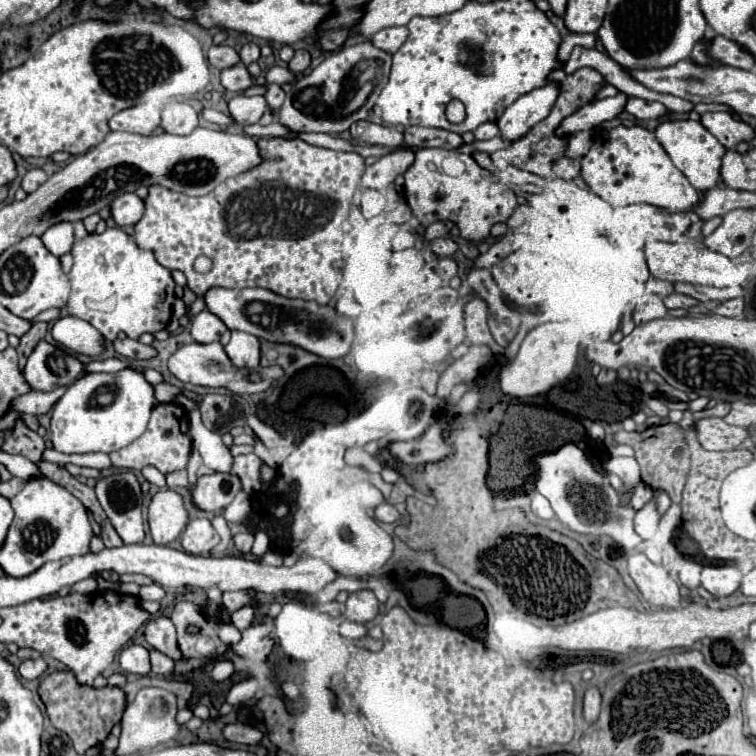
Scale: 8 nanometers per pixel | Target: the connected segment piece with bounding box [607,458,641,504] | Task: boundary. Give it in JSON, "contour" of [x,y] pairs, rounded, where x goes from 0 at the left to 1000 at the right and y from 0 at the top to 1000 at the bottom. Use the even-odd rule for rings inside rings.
{"contour":[[[808,606],[803,611],[803,624],[813,624],[824,635],[824,648],[819,648],[819,656],[821,667],[832,667],[837,648],[843,646],[843,640],[848,640],[845,614],[840,611],[840,606]]]}

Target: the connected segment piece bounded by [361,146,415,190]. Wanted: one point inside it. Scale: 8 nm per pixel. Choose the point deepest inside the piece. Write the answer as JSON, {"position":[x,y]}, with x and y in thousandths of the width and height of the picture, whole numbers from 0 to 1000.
{"position":[501,231]}

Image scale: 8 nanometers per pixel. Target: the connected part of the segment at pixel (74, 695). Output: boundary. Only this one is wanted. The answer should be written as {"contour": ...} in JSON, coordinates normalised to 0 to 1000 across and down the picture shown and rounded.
{"contour":[[[67,889],[62,897],[57,897],[57,902],[52,907],[52,921],[60,929],[67,958],[75,966],[91,971],[102,997],[112,997],[118,989],[136,984],[139,976],[144,974],[147,963],[155,955],[160,955],[160,947],[165,939],[165,918],[160,910],[104,907],[94,889]]]}

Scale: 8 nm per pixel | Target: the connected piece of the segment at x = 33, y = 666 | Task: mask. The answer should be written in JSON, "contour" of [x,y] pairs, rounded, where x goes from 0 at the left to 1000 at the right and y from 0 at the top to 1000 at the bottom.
{"contour":[[[52,870],[52,873],[33,873],[33,876],[22,884],[25,894],[33,897],[33,899],[46,899],[46,897],[52,897],[60,886],[62,886],[62,878],[60,878],[57,870]]]}

